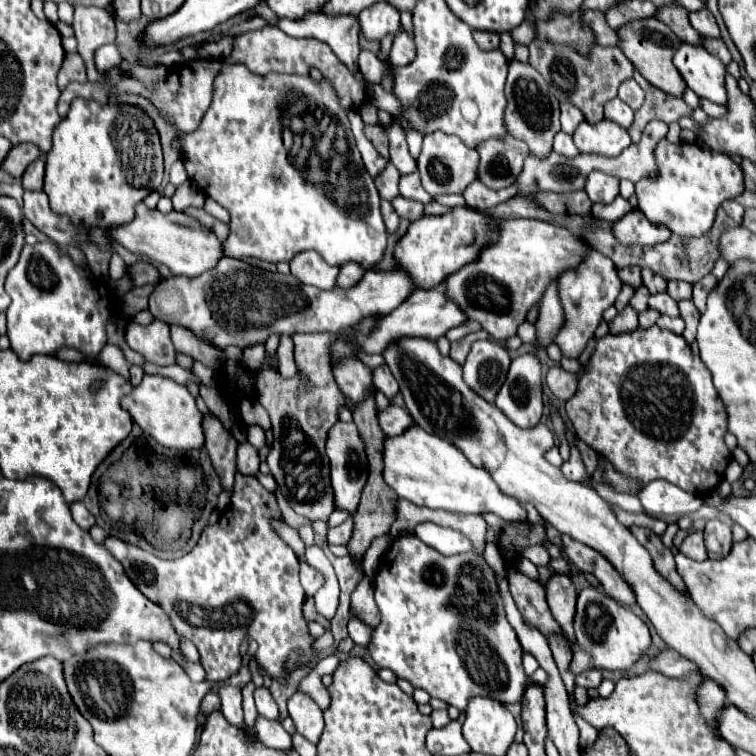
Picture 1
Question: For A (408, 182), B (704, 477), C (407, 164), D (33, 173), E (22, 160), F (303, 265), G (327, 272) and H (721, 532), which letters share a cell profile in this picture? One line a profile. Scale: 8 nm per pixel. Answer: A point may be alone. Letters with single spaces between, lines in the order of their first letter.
A
B
C
D
E
F G
H

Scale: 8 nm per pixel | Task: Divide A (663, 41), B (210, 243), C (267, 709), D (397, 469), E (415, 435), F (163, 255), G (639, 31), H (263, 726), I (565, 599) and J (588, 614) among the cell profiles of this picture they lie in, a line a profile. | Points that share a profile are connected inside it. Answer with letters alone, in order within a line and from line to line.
A G
B F
C
D E
H
I
J

